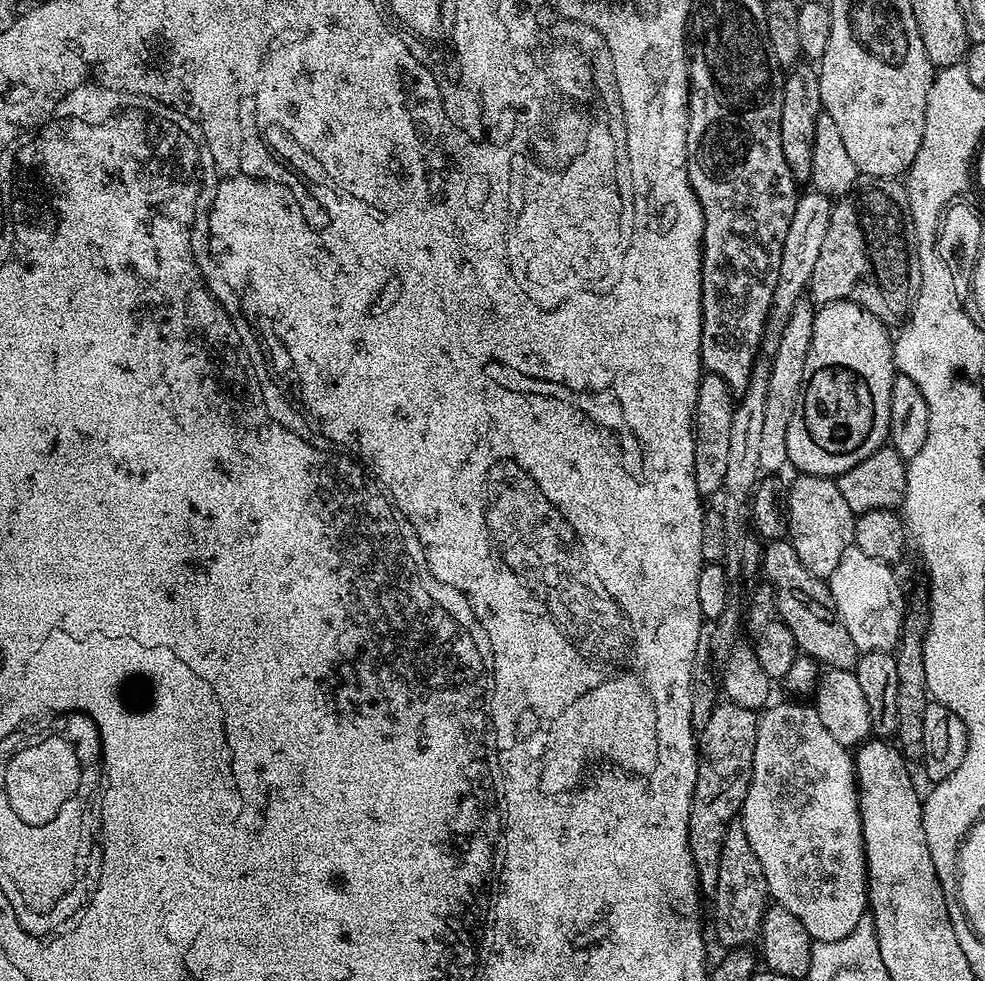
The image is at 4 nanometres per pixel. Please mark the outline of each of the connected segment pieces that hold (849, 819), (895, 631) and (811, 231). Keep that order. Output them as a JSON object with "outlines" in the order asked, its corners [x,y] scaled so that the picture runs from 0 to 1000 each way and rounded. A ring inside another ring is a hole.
{"outlines":[[[[804,716],[808,718],[788,718],[771,731],[772,739],[770,740],[770,752],[765,760],[765,781],[763,782],[763,796],[759,802],[759,808],[755,814],[755,822],[751,826],[749,839],[755,844],[757,856],[761,858],[761,864],[765,866],[765,873],[770,875],[770,879],[774,882],[774,891],[778,891],[778,903],[780,904],[780,912],[789,922],[793,922],[798,928],[802,928],[802,932],[806,932],[810,936],[810,940],[814,940],[814,944],[818,944],[818,948],[824,953],[825,959],[834,958],[835,960],[851,960],[851,956],[859,956],[859,952],[863,952],[863,948],[867,948],[867,944],[871,944],[871,940],[879,932],[881,925],[881,881],[877,878],[877,855],[875,854],[875,834],[873,833],[873,812],[869,810],[869,785],[867,782],[867,771],[860,762],[856,762],[852,756],[847,753],[847,748],[843,748],[843,744],[839,744],[839,740],[835,740],[835,732],[830,732],[827,721],[816,719],[816,716]]],[[[866,557],[855,565],[851,577],[847,577],[847,585],[840,588],[839,594],[845,602],[845,612],[849,615],[855,638],[859,638],[873,666],[906,665],[914,655],[920,612],[918,616],[918,603],[906,583],[909,582],[903,576],[875,565],[875,561]]],[[[827,194],[813,199],[806,210],[806,222],[802,222],[802,234],[798,234],[798,247],[794,247],[794,267],[790,271],[790,287],[786,292],[784,311],[780,317],[780,330],[776,333],[774,359],[783,365],[790,357],[790,349],[806,312],[817,305],[821,297],[826,271],[830,267],[830,258],[835,255],[835,246],[839,244],[839,234],[843,234],[843,218],[846,205]]]]}

